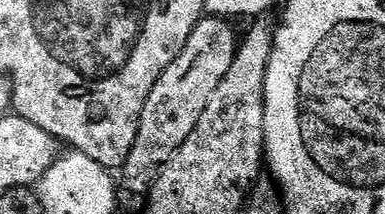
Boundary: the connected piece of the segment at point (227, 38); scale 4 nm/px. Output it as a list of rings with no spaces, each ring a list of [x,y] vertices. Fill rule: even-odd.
[[[202,16],[195,31],[191,31],[191,39],[187,39],[183,51],[175,53],[175,63],[171,63],[171,67],[167,67],[167,71],[159,75],[155,87],[151,87],[151,95],[147,95],[147,103],[141,105],[139,135],[131,138],[127,163],[119,171],[119,185],[124,192],[126,189],[131,196],[144,198],[153,188],[153,181],[167,163],[167,159],[175,155],[179,147],[183,147],[183,143],[187,141],[187,135],[191,135],[191,131],[195,129],[195,123],[199,123],[199,115],[203,115],[211,95],[218,89],[219,83],[223,83],[223,75],[227,75],[227,70],[230,69],[237,54],[239,33],[236,33],[229,25],[232,24],[224,17]]]

